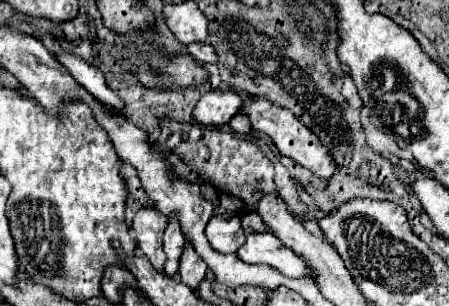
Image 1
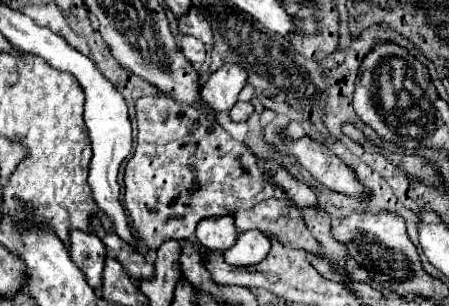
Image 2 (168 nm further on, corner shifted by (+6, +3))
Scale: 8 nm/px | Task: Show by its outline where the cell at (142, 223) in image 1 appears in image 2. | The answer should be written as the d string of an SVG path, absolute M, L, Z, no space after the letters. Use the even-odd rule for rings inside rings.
M159 93L159 95L155 95L155 97L141 97L141 99L137 99L137 103L135 103L135 119L137 119L137 147L135 147L131 159L127 161L127 167L125 167L125 189L127 189L127 191L125 191L125 199L123 199L123 201L125 201L125 207L127 207L127 211L129 211L131 221L133 221L133 227L135 227L135 231L139 233L139 239L145 241L153 251L155 251L161 243L165 243L165 241L169 241L169 239L178 241L193 239L195 225L197 225L201 219L207 219L207 217L221 217L221 215L233 215L233 211L237 211L237 209L249 209L249 207L253 207L253 203L259 203L261 199L269 199L269 197L273 195L273 183L271 183L271 181L265 177L265 173L261 171L259 161L257 161L257 157L253 155L253 151L251 151L245 143L235 141L213 117L209 117L209 115L197 111L195 107L177 103L175 99L171 99L171 97L163 95L163 93Z

